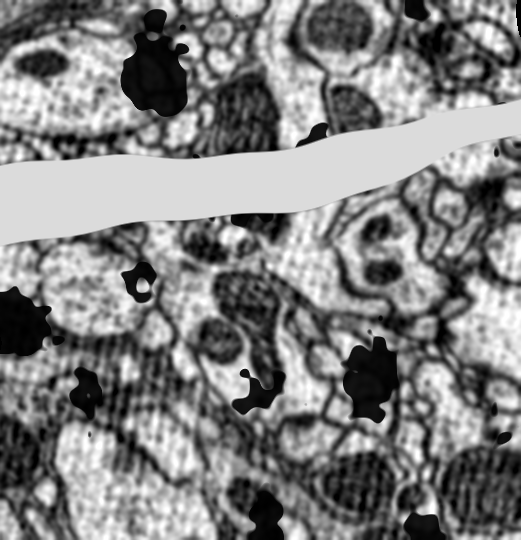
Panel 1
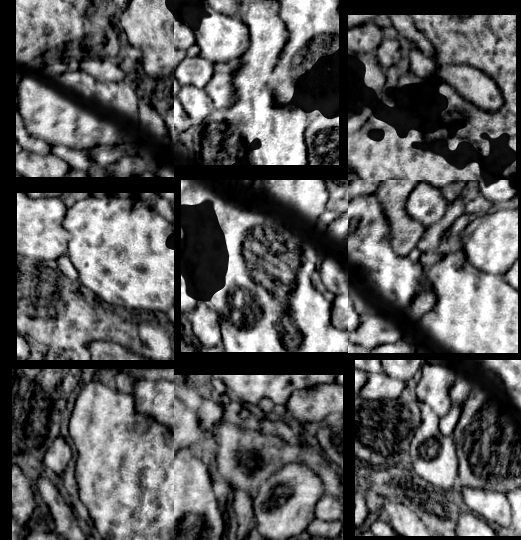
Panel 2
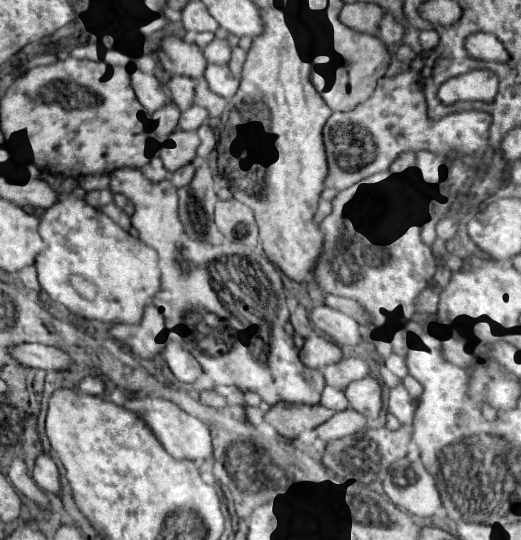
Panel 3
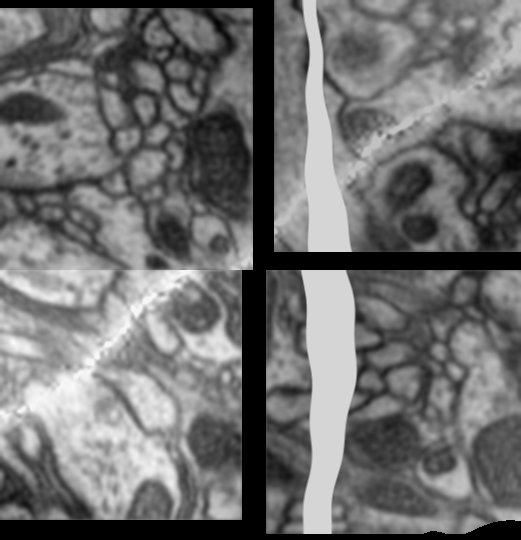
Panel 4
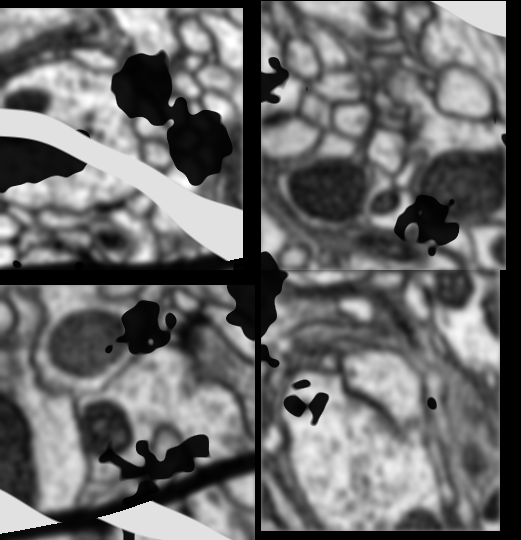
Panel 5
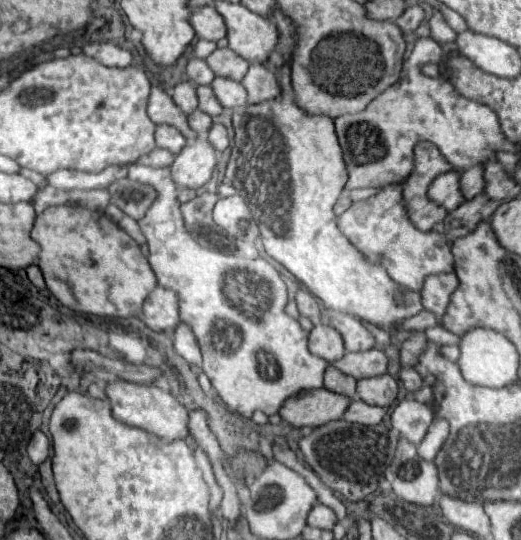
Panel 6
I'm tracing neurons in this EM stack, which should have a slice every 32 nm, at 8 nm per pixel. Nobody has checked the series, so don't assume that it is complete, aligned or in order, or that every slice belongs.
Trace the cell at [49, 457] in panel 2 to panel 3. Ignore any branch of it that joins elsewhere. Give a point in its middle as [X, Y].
[45, 474]

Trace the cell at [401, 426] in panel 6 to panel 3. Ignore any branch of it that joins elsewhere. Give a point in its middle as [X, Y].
[401, 404]

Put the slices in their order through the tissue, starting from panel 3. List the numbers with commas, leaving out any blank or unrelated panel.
3, 4, 1, 2, 5, 6

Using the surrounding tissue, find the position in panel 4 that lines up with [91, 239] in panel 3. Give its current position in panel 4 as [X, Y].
[49, 254]

